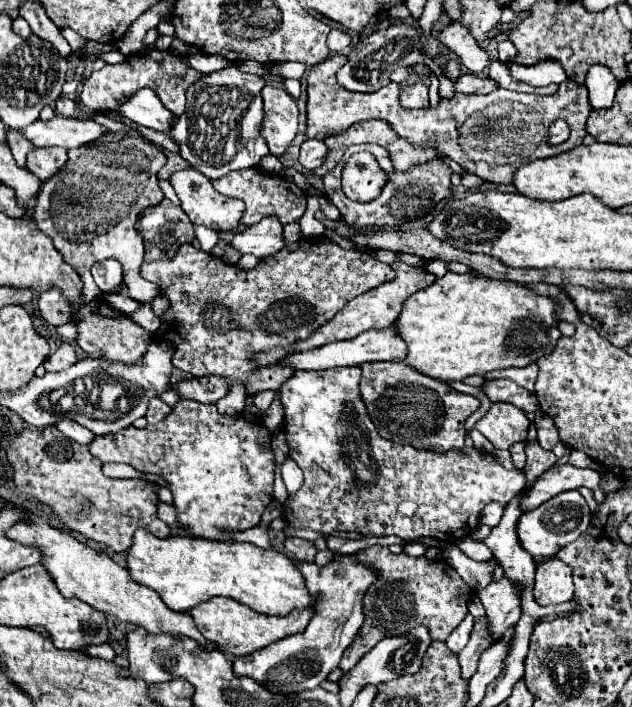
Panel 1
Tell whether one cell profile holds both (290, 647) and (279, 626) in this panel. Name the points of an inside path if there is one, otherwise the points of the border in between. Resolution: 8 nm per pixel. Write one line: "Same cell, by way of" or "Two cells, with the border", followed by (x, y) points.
Two cells, with the border (233, 658), (247, 657), (248, 654), (264, 649), (266, 646), (280, 641), (282, 638), (303, 633), (314, 615), (311, 606)

